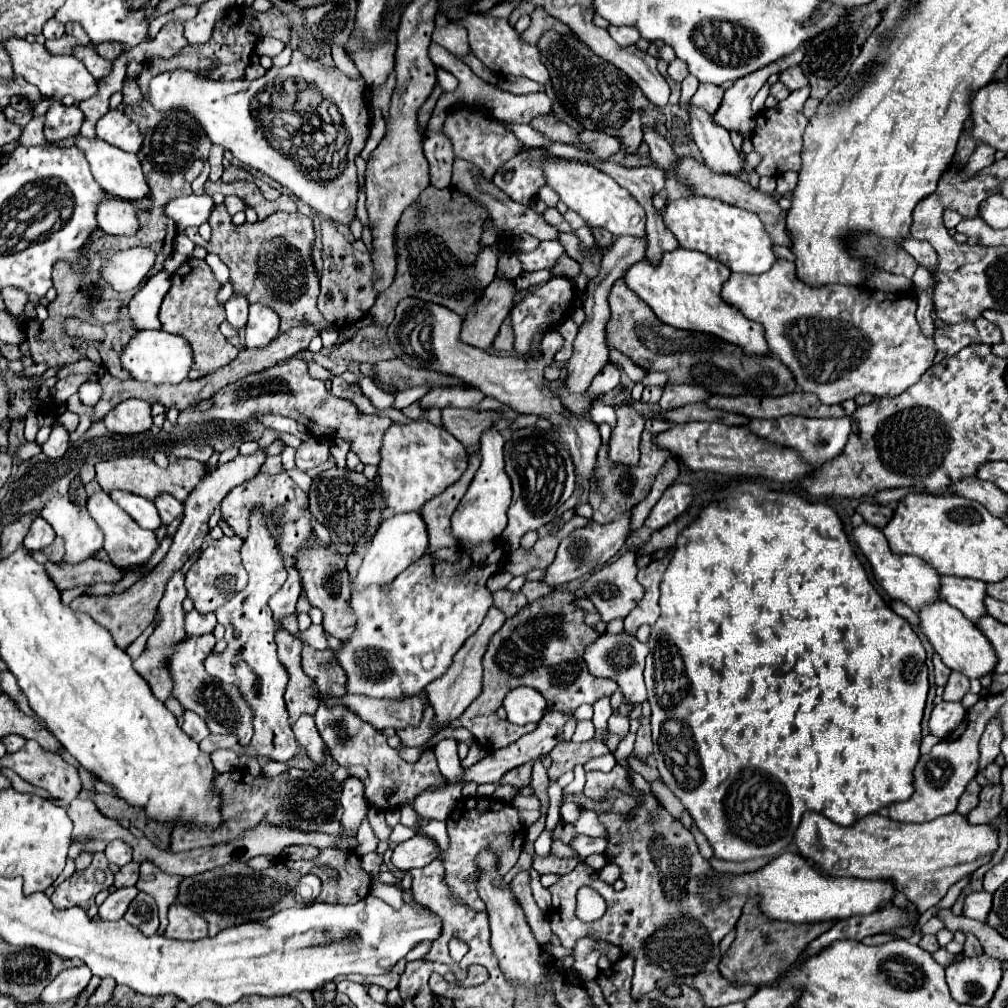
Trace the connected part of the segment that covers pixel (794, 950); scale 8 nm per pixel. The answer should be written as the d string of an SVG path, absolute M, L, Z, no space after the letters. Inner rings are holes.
M754 897L746 903L742 917L736 925L736 939L730 945L730 949L724 953L720 961L720 971L726 979L738 981L738 985L760 985L768 987L772 985L792 961L798 959L798 955L806 949L810 941L826 933L836 921L818 921L818 923L784 923L784 921L772 921L760 913L760 897Z

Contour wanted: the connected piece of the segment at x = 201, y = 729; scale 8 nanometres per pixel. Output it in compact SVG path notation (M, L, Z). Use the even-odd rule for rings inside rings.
M184 711L184 725L182 725L182 729L196 743L200 743L204 737L210 735L210 729L206 727L206 721L200 719L198 713L190 713L190 711Z

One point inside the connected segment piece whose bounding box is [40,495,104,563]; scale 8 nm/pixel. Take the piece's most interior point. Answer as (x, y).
(82, 537)

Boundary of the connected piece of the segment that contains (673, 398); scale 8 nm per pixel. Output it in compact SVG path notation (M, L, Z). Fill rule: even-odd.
M668 383L664 387L664 393L662 393L662 399L658 401L658 405L660 405L662 411L668 411L668 409L678 409L678 407L688 405L688 403L706 401L708 397L710 397L710 393L706 389L702 389L702 387Z

